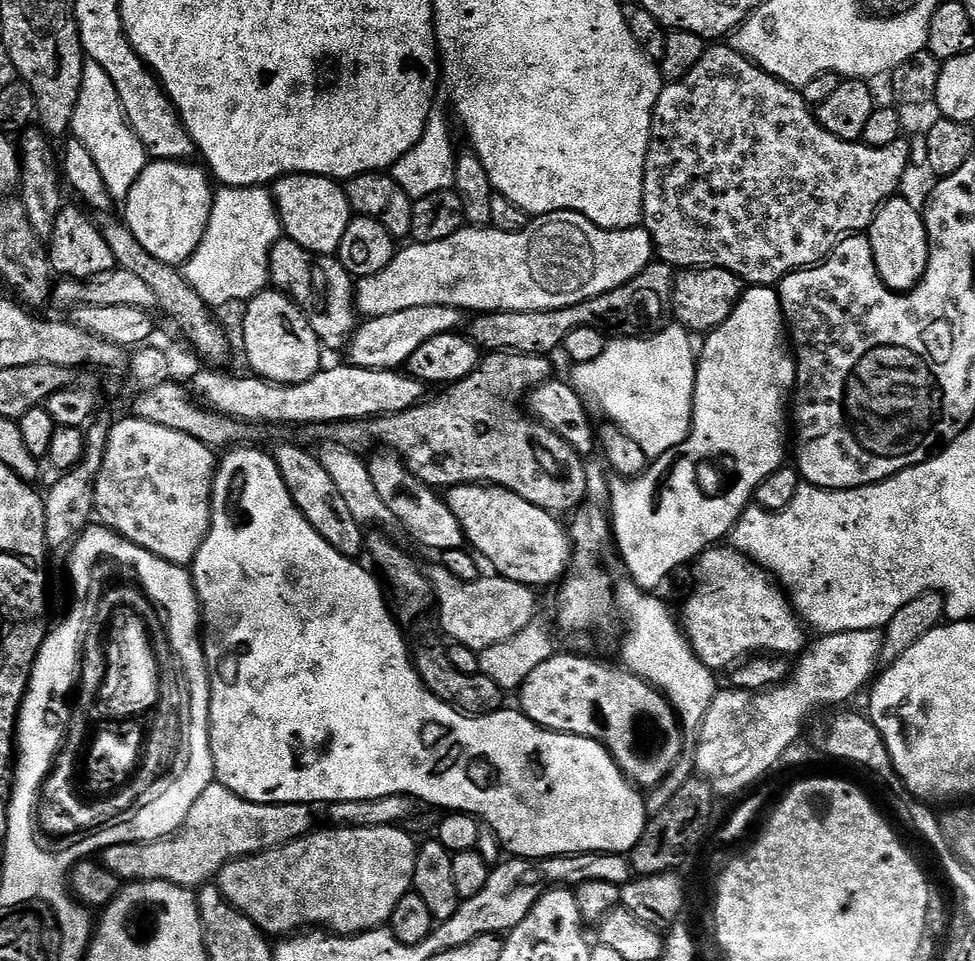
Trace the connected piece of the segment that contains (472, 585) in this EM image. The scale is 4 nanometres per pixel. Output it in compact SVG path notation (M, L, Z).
M428 568L426 575L434 597L434 604L440 607L440 624L444 632L452 640L457 640L464 648L473 648L473 653L479 653L488 646L505 642L512 635L518 634L524 627L533 623L536 616L536 596L533 589L524 584L510 582L495 574L487 574L481 580L459 580L448 568Z

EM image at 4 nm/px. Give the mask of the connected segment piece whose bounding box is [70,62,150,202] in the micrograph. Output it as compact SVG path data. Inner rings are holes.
M91 62L84 65L70 132L80 139L86 150L90 150L98 165L98 174L102 174L102 182L106 182L109 196L113 201L123 202L130 194L134 182L138 182L138 174L142 174L144 167L150 163L150 157L138 134L134 134L134 130L128 125L114 84L110 82L102 66Z

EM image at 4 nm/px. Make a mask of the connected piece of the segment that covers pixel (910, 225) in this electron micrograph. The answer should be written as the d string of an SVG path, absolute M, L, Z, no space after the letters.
M897 194L891 200L885 200L880 205L872 224L868 227L868 247L872 249L872 264L878 270L880 280L892 292L908 292L924 277L928 265L928 225L922 215L921 209L916 208L908 200L903 200L903 195Z

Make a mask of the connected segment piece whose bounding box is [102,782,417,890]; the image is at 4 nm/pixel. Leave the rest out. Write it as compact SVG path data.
M213 782L202 790L198 802L190 806L186 822L182 822L175 834L139 844L115 844L103 849L102 863L121 882L165 880L177 884L179 888L196 890L209 883L229 860L280 848L327 824L354 828L400 826L405 823L403 820L415 814L415 807L417 805L410 796L387 796L333 804L255 804L226 790L226 786Z

